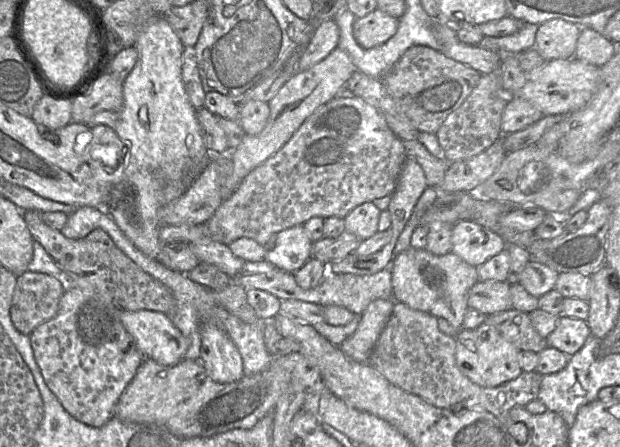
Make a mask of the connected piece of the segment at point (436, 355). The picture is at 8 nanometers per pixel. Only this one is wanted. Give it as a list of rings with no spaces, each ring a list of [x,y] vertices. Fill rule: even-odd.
[[[395,302],[393,312],[380,333],[367,363],[382,377],[400,389],[421,397],[427,403],[449,410],[487,411],[496,416],[507,428],[519,423],[509,417],[509,411],[537,399],[542,376],[535,371],[524,372],[504,384],[492,388],[473,383],[458,368],[455,360],[456,338],[447,336],[438,328],[438,318],[430,313],[414,310],[401,302]]]

